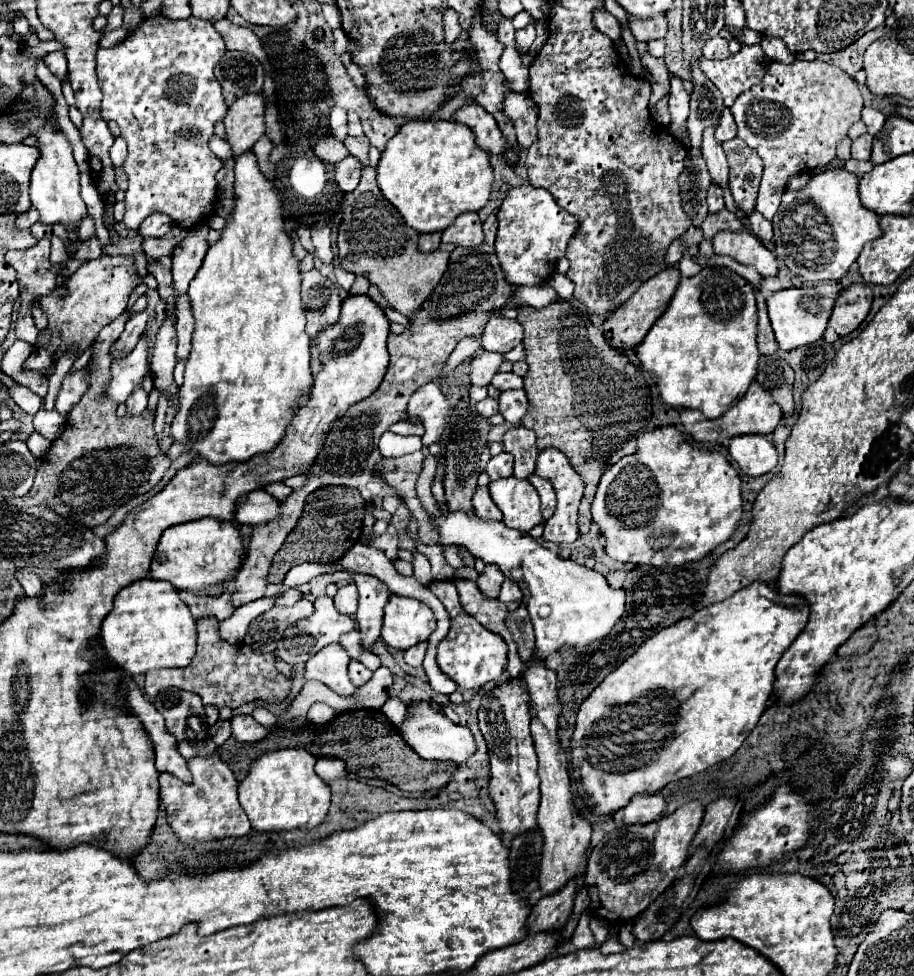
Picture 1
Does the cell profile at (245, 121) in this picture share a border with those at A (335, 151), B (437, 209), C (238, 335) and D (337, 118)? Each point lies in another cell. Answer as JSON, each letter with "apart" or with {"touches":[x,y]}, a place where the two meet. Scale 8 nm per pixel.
{"A":"apart","B":"apart","C":{"touches":[243,153]},"D":"apart"}

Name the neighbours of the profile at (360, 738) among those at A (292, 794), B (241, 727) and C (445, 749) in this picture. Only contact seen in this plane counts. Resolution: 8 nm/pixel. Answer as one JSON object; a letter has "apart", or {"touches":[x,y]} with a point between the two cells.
{"A":{"touches":[275,750]},"B":{"touches":[248,743]},"C":{"touches":[417,753]}}

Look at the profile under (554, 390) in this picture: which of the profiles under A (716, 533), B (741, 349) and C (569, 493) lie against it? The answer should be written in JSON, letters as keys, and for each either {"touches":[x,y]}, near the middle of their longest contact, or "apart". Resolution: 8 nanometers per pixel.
{"A":{"touches":[595,492]},"B":{"touches":[642,370]},"C":{"touches":[578,474]}}

